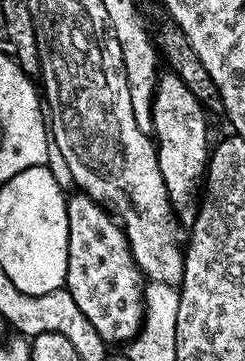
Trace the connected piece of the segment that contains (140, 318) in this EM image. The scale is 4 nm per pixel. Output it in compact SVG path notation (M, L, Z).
M83 194L69 195L68 202L68 278L66 291L78 302L78 310L90 318L90 326L109 345L123 345L140 335L140 325L144 323L144 286L146 277L134 262L134 254L128 245L124 229L115 216L94 198Z

